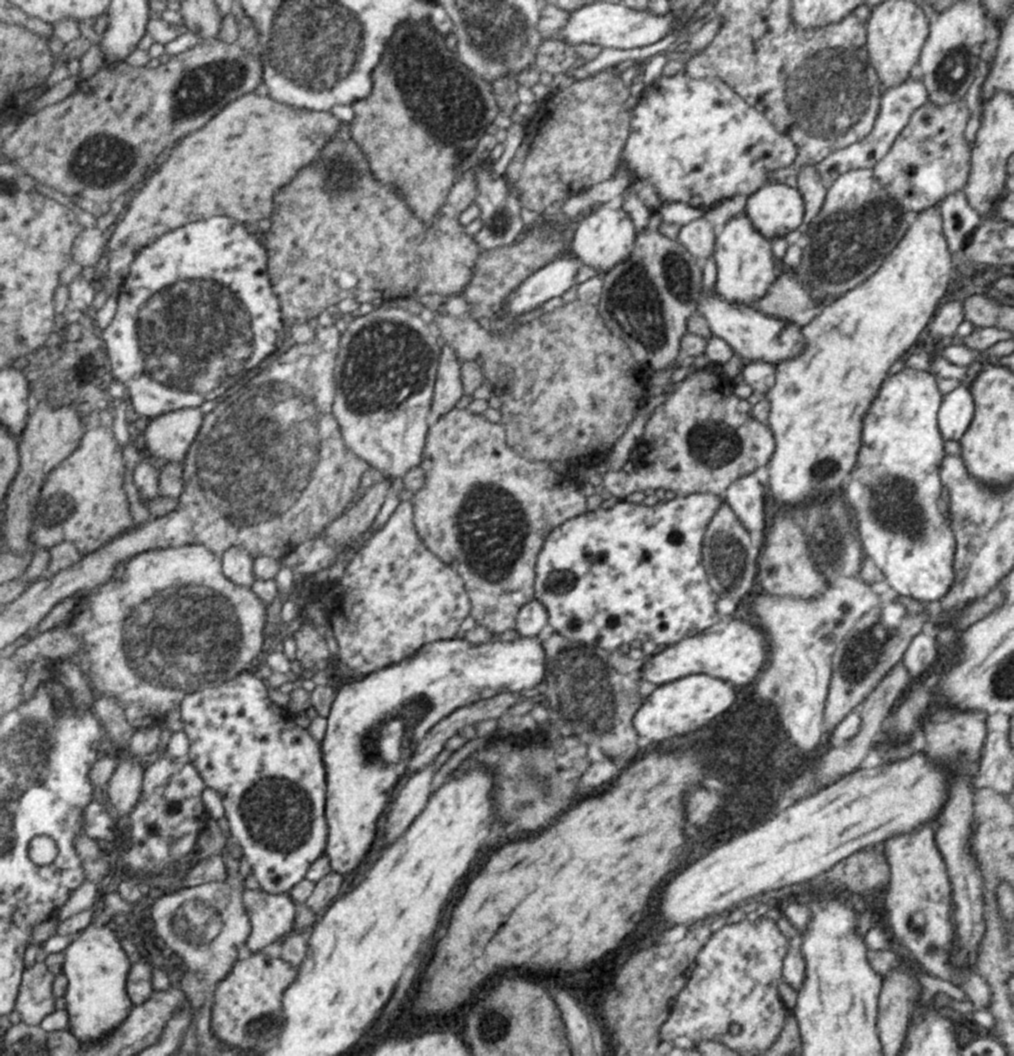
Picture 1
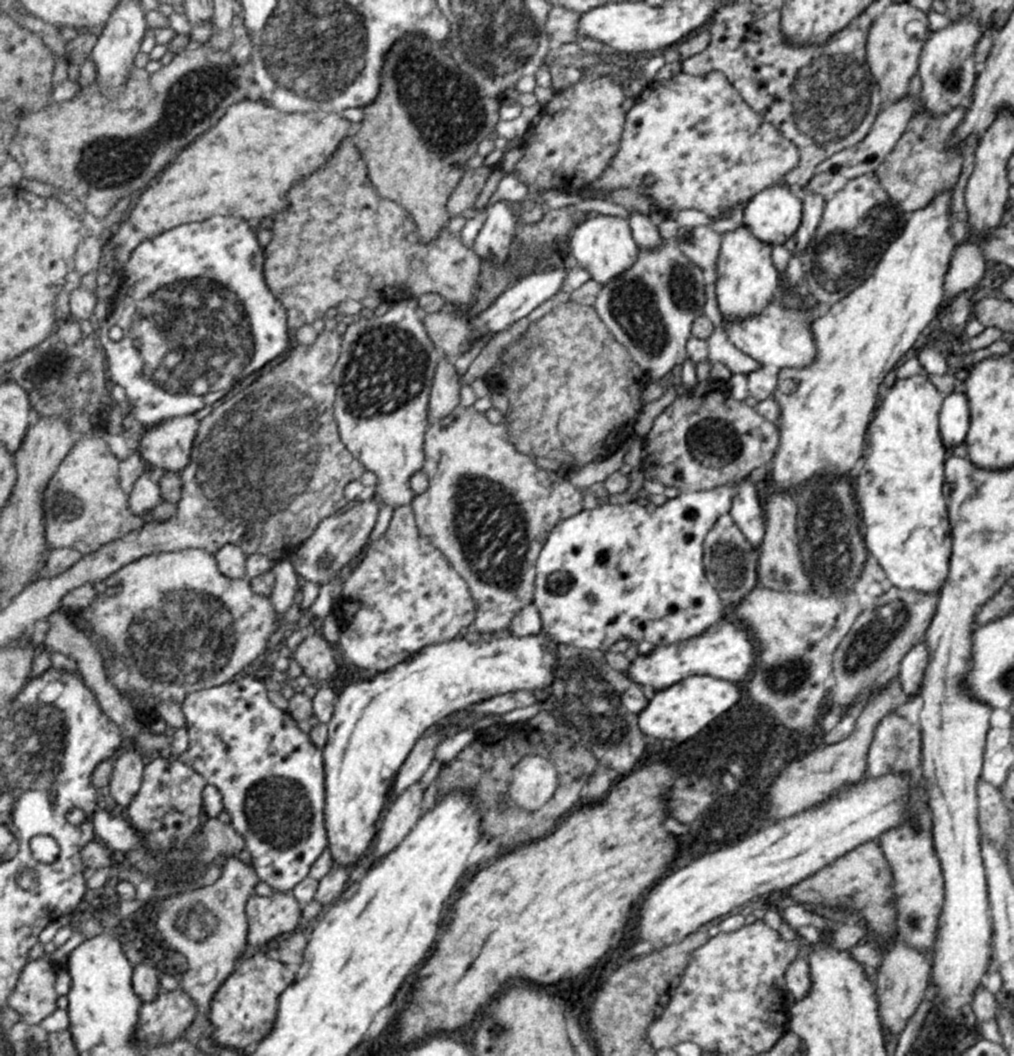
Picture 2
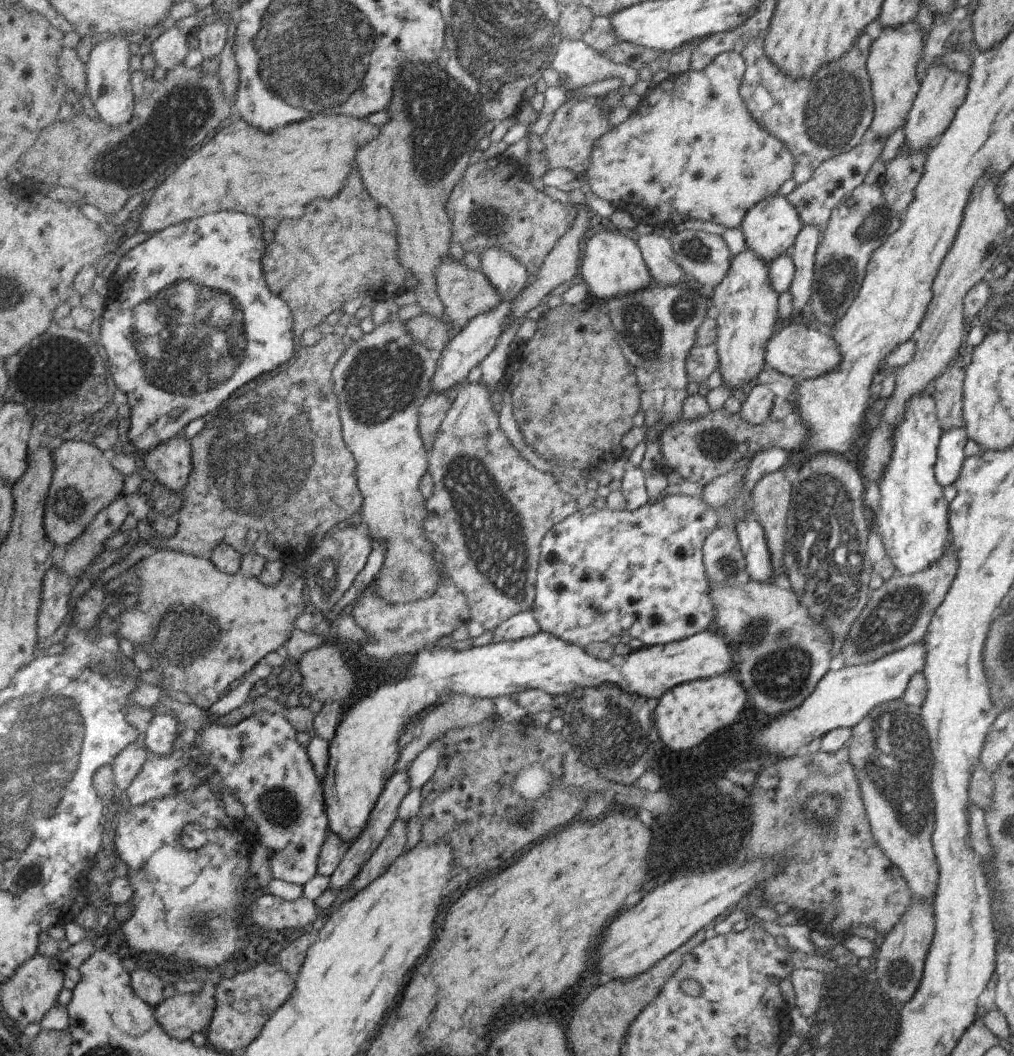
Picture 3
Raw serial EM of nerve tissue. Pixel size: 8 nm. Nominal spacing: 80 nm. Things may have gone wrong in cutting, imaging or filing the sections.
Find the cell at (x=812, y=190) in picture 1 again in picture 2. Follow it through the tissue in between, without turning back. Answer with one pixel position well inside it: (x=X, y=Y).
(x=813, y=203)

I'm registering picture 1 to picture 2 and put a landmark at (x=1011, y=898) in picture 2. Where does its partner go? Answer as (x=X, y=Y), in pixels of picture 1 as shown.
(x=1011, y=898)

